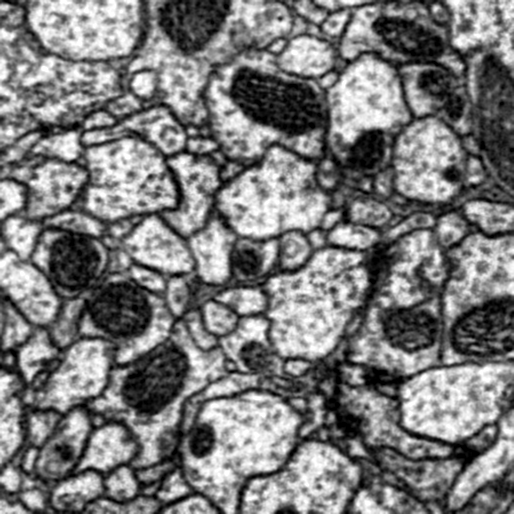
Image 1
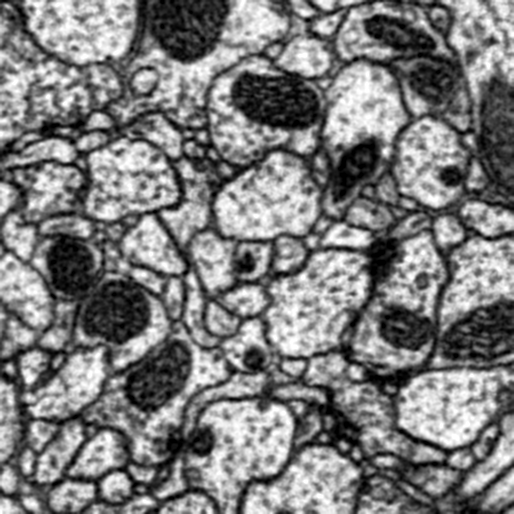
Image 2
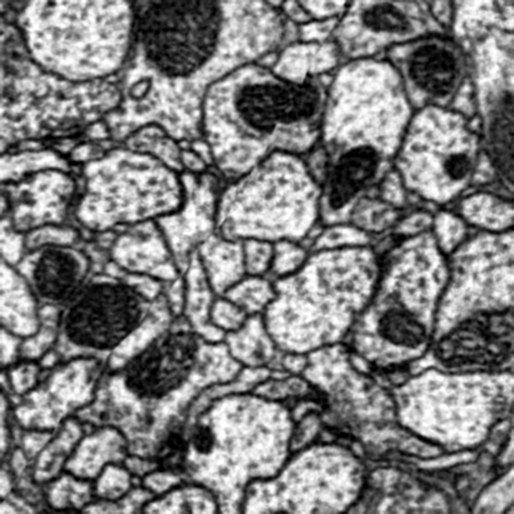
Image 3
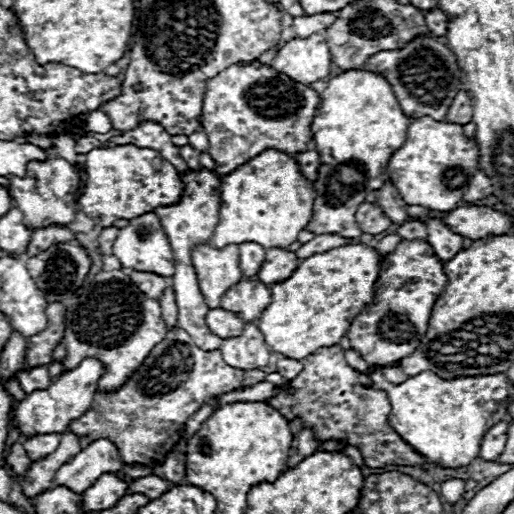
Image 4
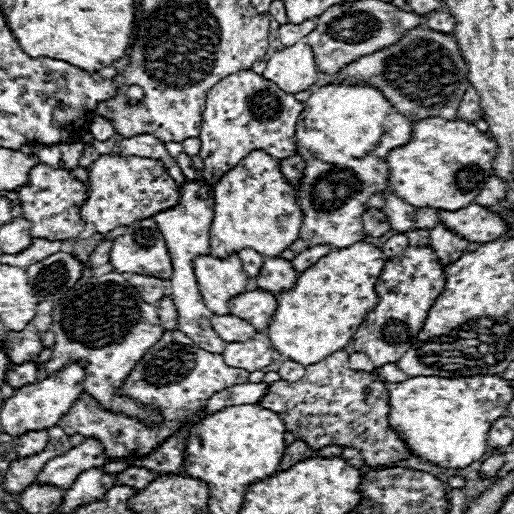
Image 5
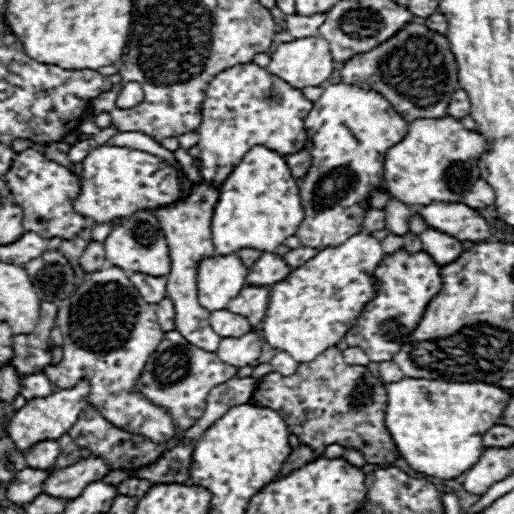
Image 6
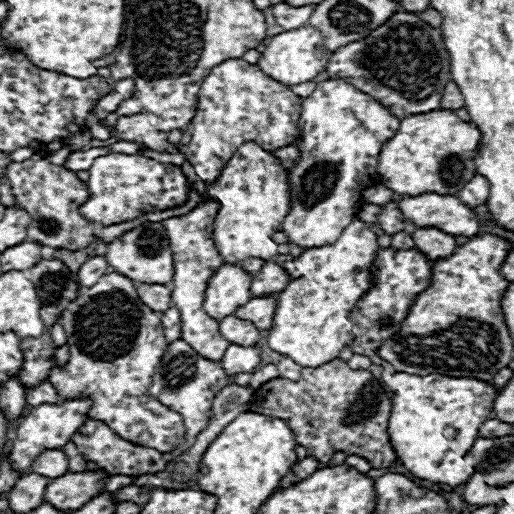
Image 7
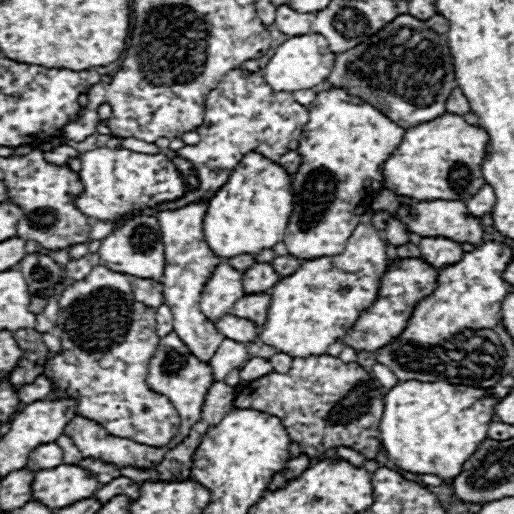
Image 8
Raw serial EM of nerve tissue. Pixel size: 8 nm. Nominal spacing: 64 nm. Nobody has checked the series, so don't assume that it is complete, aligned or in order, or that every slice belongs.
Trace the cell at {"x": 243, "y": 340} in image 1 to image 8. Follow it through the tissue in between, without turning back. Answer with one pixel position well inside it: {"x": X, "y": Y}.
{"x": 232, "y": 355}

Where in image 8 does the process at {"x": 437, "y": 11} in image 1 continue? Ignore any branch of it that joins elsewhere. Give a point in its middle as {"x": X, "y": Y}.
{"x": 439, "y": 24}

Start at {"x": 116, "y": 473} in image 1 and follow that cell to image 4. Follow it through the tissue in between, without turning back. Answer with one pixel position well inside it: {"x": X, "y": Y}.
{"x": 107, "y": 492}

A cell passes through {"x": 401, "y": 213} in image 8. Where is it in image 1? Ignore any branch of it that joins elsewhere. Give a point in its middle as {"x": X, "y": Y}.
{"x": 493, "y": 217}

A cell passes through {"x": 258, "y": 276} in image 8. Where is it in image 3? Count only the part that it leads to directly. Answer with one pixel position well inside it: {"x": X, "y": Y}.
{"x": 288, "y": 256}

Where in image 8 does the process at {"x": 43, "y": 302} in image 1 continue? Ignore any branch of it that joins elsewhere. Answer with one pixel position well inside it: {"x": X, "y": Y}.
{"x": 2, "y": 302}

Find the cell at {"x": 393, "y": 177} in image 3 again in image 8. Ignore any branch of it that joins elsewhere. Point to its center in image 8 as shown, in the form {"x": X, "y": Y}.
{"x": 397, "y": 234}

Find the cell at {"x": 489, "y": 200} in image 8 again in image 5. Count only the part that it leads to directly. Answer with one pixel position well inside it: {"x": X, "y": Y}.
{"x": 493, "y": 192}

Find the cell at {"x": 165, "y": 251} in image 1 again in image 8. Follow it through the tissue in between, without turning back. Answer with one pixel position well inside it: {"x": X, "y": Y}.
{"x": 137, "y": 249}

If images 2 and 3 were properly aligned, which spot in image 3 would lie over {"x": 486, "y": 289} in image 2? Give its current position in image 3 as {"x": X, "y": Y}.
{"x": 487, "y": 289}

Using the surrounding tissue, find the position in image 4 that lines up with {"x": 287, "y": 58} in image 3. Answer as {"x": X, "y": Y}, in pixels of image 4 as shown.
{"x": 289, "y": 52}

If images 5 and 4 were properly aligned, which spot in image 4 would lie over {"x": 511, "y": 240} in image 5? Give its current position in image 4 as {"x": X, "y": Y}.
{"x": 504, "y": 239}

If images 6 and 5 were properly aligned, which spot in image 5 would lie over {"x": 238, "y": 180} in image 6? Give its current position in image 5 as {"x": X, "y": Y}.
{"x": 230, "y": 184}

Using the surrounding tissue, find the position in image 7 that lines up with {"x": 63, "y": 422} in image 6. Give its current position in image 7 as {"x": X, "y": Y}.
{"x": 69, "y": 428}

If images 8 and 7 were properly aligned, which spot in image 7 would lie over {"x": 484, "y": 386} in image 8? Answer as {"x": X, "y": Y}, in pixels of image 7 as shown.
{"x": 478, "y": 380}

